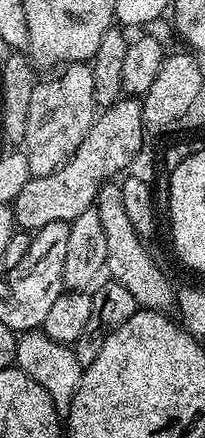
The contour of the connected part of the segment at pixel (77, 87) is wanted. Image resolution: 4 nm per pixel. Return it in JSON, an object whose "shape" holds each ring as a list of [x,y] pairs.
{"shape":[[[88,63],[65,65],[59,70],[57,77],[49,81],[41,80],[34,87],[34,96],[30,98],[30,111],[26,114],[26,135],[22,142],[22,152],[26,155],[26,163],[30,163],[30,171],[34,177],[50,175],[58,171],[78,151],[86,131],[90,131],[98,116],[98,106],[94,97],[94,78],[92,66]]]}

